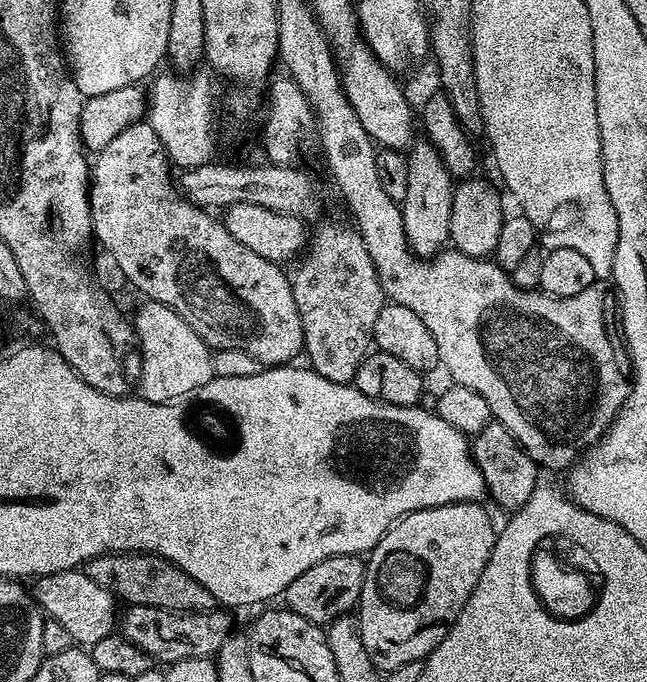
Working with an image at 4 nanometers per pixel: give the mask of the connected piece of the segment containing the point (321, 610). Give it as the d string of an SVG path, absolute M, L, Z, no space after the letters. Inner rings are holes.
M331 556L318 566L298 574L290 586L282 593L283 603L294 614L310 622L327 626L338 616L351 613L359 605L362 586L364 585L365 561L360 556ZM352 608L352 609L351 609Z

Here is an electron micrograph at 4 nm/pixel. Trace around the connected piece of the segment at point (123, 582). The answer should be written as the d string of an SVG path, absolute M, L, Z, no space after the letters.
M107 552L88 561L82 571L98 582L98 586L110 590L117 601L128 606L145 604L165 608L168 612L211 612L217 607L214 594L210 594L202 582L194 582L194 578L178 570L178 566L148 552Z

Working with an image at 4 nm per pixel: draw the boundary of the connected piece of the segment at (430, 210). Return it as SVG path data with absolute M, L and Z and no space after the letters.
M420 138L412 144L406 156L406 198L400 205L404 233L408 239L408 247L424 258L431 258L449 243L450 210L452 209L452 193L454 177L446 170L446 162L442 162L442 154L434 150L427 138Z

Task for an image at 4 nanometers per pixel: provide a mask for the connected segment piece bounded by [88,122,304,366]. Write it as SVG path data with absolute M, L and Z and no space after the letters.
M148 122L126 126L126 130L122 130L122 134L118 134L116 138L107 143L105 148L95 153L90 164L88 186L93 237L98 241L98 244L100 240L101 246L112 255L113 262L120 267L121 274L144 295L144 298L157 300L159 304L173 308L208 343L209 348L226 352L245 352L250 354L250 358L254 358L261 366L284 366L295 361L292 359L296 355L299 357L304 351L304 335L302 334L302 318L298 314L298 306L294 302L289 273L284 273L285 269L281 265L262 258L262 254L254 254L254 250L242 246L242 242L238 242L238 238L234 238L234 234L226 231L223 223L217 217L216 220L212 217L215 215L211 211L205 210L181 195L174 183L174 176L172 180L172 172L168 169L168 156L170 156L169 149L165 148L158 138L156 129Z

